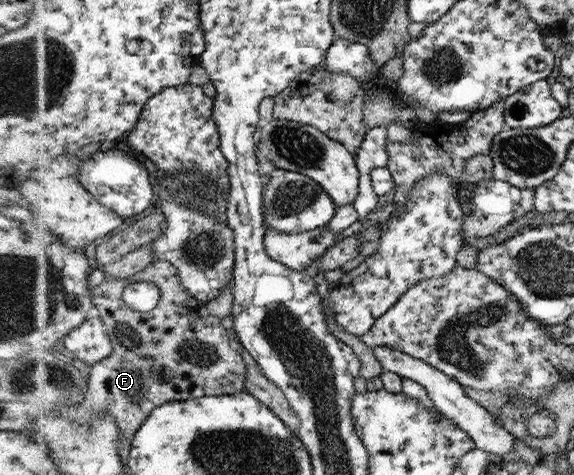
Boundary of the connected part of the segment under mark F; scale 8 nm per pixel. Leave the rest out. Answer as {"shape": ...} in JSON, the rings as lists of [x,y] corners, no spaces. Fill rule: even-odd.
{"shape":[[[162,260],[154,261],[152,265],[148,265],[146,271],[142,271],[142,273],[138,273],[138,275],[132,275],[132,277],[125,277],[124,279],[116,279],[111,275],[106,275],[105,280],[99,286],[92,287],[92,289],[95,305],[98,305],[98,307],[100,307],[100,305],[102,305],[102,307],[108,307],[108,309],[114,313],[114,319],[108,319],[106,323],[110,323],[110,325],[108,325],[108,336],[112,339],[115,350],[107,360],[100,361],[98,367],[94,369],[94,373],[92,373],[92,385],[90,385],[88,397],[90,397],[90,399],[106,399],[106,403],[104,403],[106,409],[110,409],[109,411],[117,417],[120,427],[123,429],[122,439],[124,440],[123,449],[125,455],[127,455],[132,445],[134,445],[134,439],[136,439],[139,429],[147,423],[147,419],[154,413],[155,409],[159,408],[161,405],[170,403],[171,401],[192,400],[206,396],[232,395],[248,391],[248,363],[246,363],[246,359],[242,357],[241,351],[232,349],[232,341],[230,341],[230,333],[228,333],[230,329],[224,327],[224,323],[222,323],[223,319],[220,316],[213,314],[204,301],[199,301],[197,297],[189,294],[189,291],[183,284],[179,269],[173,263]],[[133,281],[152,282],[160,287],[160,291],[162,291],[162,303],[160,303],[157,309],[152,309],[152,311],[149,312],[140,312],[132,310],[131,307],[128,306],[128,303],[125,301],[125,291]]]}

